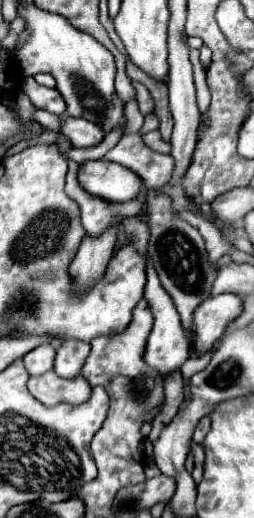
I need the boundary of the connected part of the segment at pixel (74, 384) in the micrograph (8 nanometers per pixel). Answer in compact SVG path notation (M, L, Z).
M49 370L41 376L29 378L29 392L45 406L55 406L59 402L81 404L91 396L91 386L83 376L59 378L53 370Z

